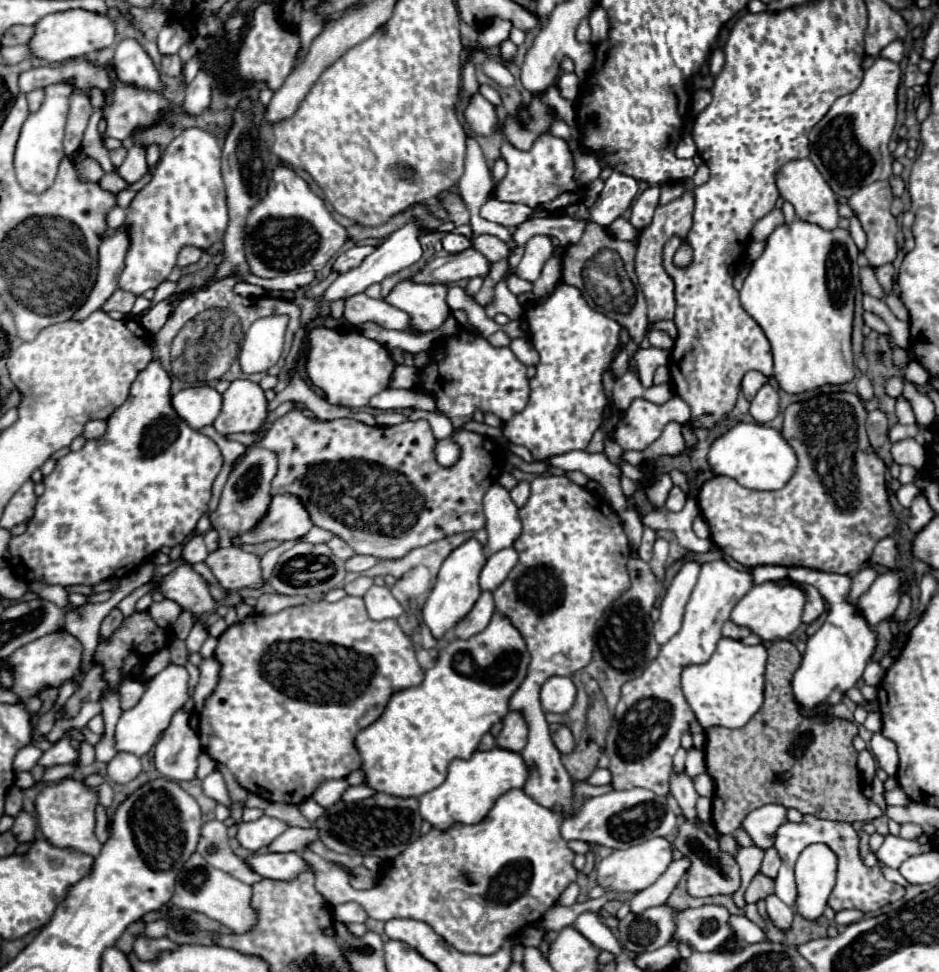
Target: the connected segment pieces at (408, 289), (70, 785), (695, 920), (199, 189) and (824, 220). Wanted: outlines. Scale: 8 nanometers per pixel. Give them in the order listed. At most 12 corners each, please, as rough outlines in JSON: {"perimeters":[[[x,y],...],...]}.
{"perimeters":[[[399,282],[384,300],[415,329],[439,329],[451,313],[445,285]],[[81,781],[43,787],[35,813],[51,845],[97,857],[97,795]],[[723,905],[677,915],[675,939],[695,951],[727,947],[733,935]],[[185,129],[127,207],[119,287],[169,277],[227,229],[221,145]],[[811,159],[777,173],[801,221],[837,227],[835,193]]]}

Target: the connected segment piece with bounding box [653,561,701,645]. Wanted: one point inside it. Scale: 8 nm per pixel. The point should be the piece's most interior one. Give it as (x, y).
(672, 608)

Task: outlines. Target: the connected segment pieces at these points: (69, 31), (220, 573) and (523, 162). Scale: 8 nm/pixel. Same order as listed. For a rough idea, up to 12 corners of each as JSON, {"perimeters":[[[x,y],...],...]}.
{"perimeters":[[[69,9],[43,17],[29,47],[63,61],[115,41],[109,15]],[[217,549],[205,563],[229,591],[265,585],[259,557]],[[543,133],[529,151],[503,139],[501,201],[555,213],[577,203],[565,139]]]}

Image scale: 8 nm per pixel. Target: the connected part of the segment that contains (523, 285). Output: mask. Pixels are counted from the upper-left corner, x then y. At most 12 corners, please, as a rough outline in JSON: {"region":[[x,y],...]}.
{"region":[[511,275],[507,285],[513,295],[533,291],[533,283]]}

